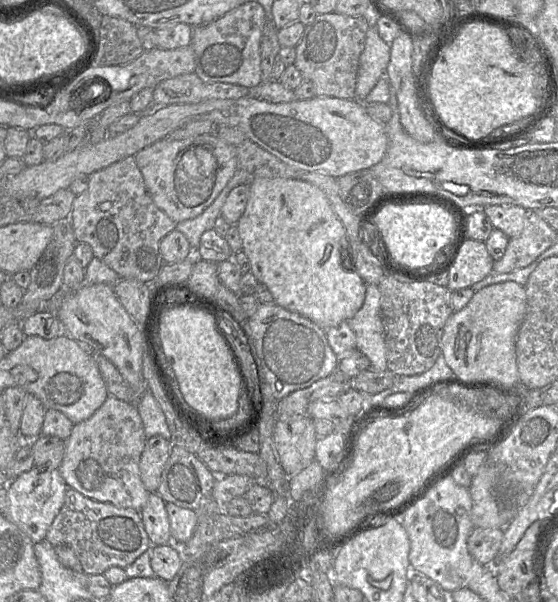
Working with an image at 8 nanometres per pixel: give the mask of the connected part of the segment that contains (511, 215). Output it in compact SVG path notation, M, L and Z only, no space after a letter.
M488 205L480 209L483 209L493 227L503 231L509 238L522 232L529 212L517 205Z

